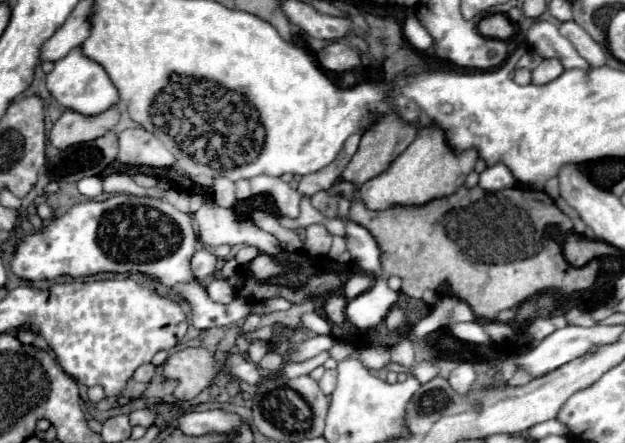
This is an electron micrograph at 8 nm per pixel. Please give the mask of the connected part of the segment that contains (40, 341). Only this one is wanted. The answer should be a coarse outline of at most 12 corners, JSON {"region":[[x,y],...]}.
{"region":[[20,330],[18,340],[22,344],[48,350],[44,338],[30,330]]}

